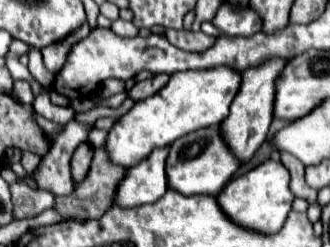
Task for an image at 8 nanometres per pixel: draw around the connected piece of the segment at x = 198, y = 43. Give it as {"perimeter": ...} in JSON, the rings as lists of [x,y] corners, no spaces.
{"perimeter":[[[152,28],[154,34],[166,34],[168,42],[184,52],[204,52],[210,46],[214,46],[216,38],[204,34],[204,32],[184,32],[184,30],[164,30],[164,28]]]}

